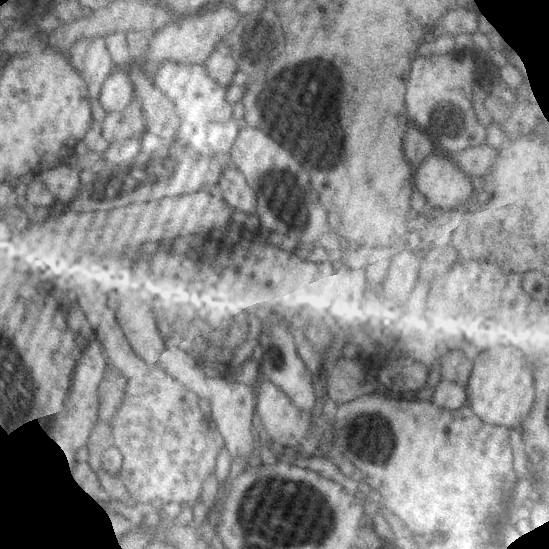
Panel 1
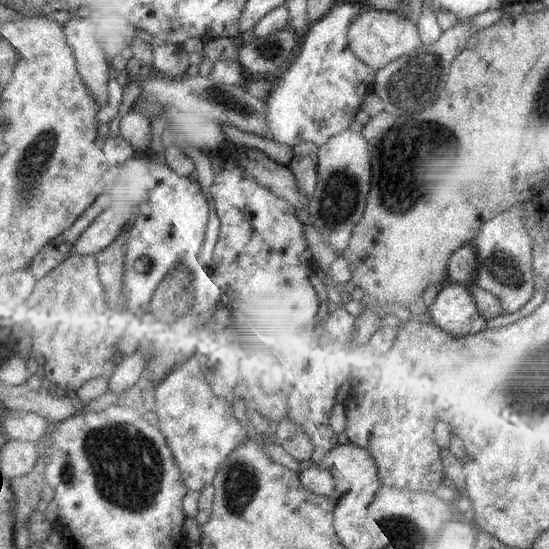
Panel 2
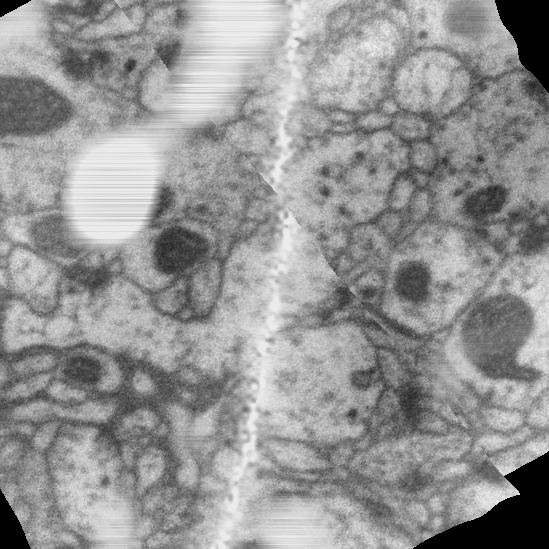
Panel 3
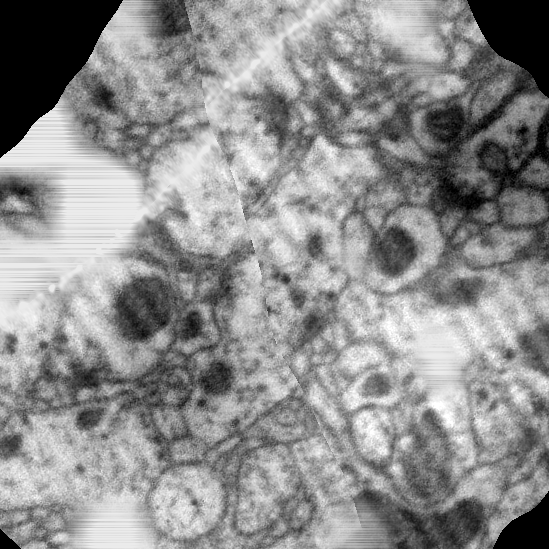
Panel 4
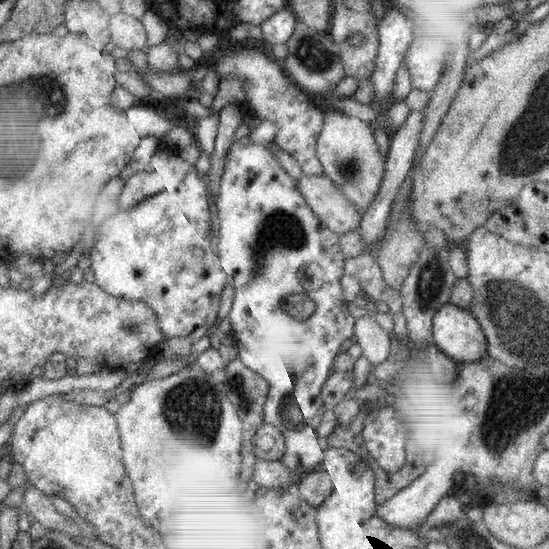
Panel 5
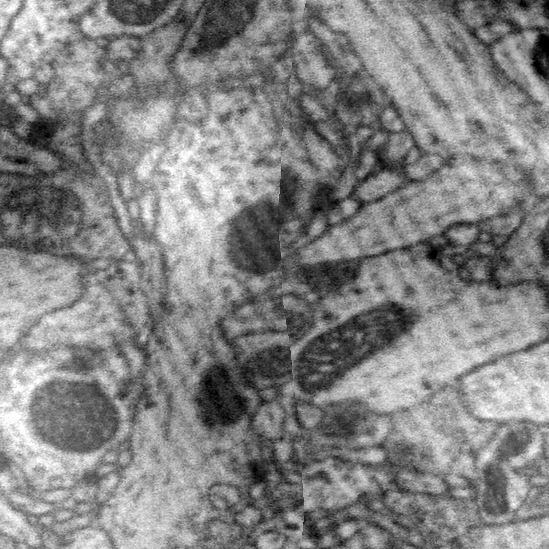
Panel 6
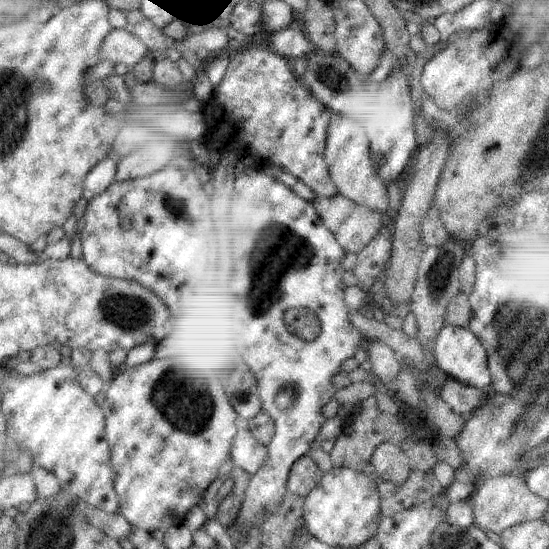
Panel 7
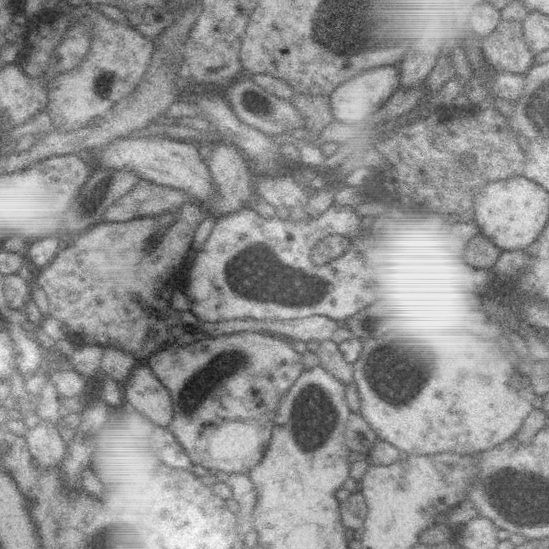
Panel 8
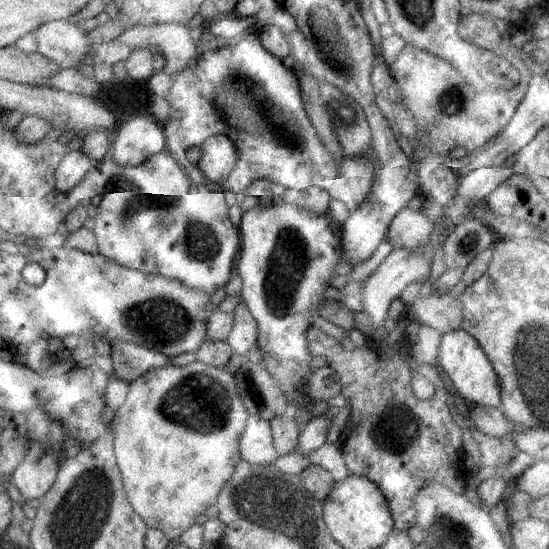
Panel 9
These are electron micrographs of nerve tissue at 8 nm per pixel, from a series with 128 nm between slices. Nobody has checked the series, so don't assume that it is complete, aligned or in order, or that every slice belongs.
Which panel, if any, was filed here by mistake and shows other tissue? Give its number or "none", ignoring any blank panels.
6

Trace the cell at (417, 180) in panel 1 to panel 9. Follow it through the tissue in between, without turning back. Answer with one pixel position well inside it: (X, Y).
(472, 377)

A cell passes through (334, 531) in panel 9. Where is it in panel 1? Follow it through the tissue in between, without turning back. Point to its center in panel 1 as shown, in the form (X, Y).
(500, 389)

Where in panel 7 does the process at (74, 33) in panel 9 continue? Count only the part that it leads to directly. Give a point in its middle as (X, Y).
(120, 47)

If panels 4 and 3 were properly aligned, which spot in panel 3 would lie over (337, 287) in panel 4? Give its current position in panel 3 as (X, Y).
(237, 242)

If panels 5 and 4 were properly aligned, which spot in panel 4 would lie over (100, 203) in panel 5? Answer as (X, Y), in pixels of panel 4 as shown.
(198, 109)

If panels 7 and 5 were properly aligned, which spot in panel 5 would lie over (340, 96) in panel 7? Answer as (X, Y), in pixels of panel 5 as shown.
(332, 80)

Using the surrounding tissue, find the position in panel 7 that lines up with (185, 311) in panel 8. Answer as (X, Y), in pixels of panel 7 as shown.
(237, 186)

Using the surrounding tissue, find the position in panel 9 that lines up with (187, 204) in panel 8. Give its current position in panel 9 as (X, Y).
(362, 187)

